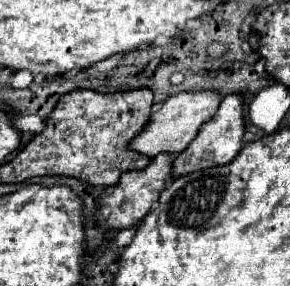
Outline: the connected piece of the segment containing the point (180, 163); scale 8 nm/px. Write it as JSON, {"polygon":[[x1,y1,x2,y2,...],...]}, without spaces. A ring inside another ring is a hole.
{"polygon":[[227,95,223,97,223,103,219,105,217,113,199,127,197,137,189,143,189,147,175,157,173,163,173,179,217,167,217,165,227,165,235,159,235,155,243,147,243,135,245,135,245,123,243,123,243,95]]}

